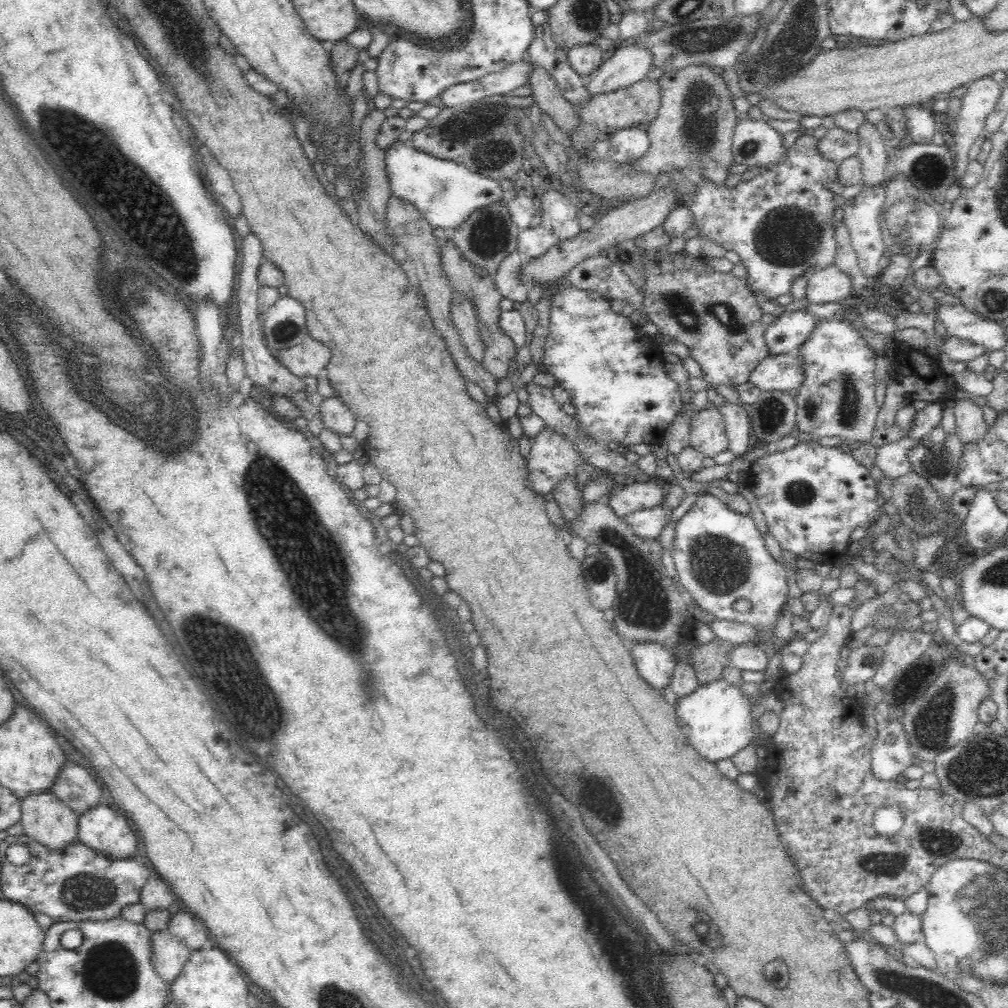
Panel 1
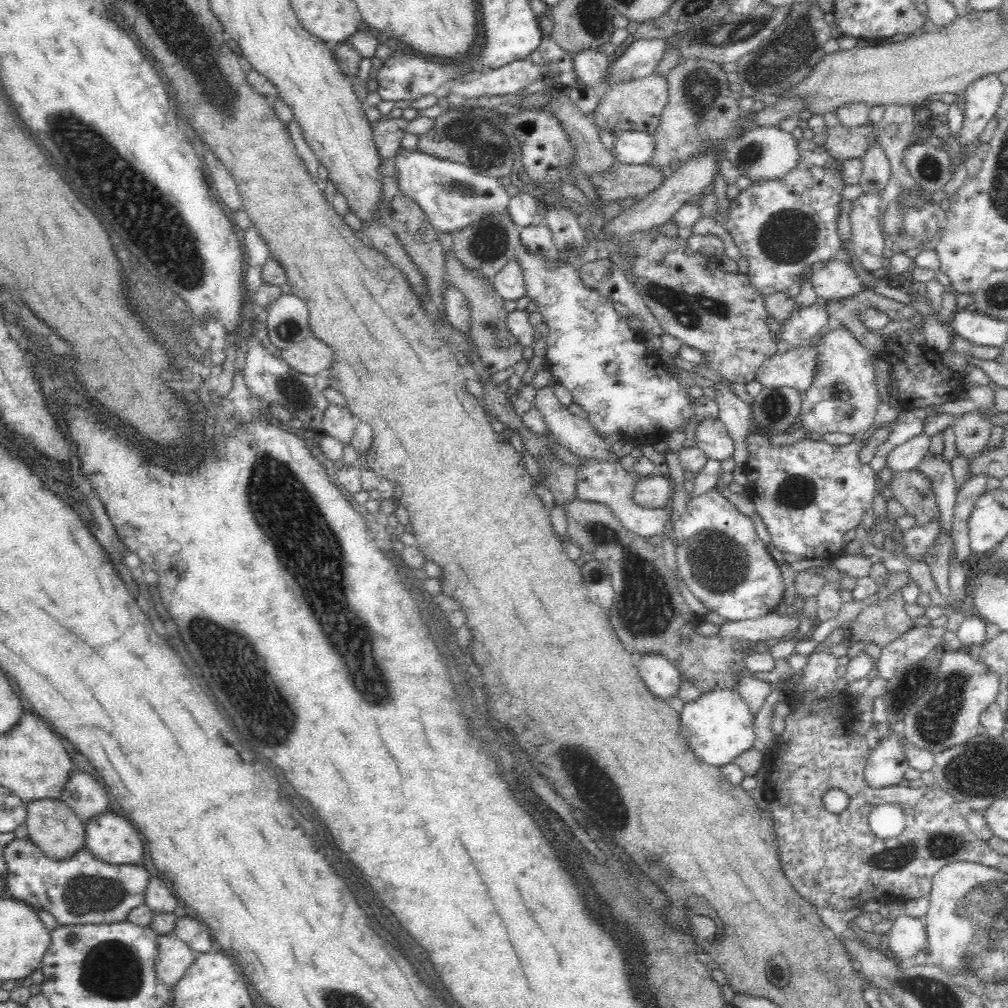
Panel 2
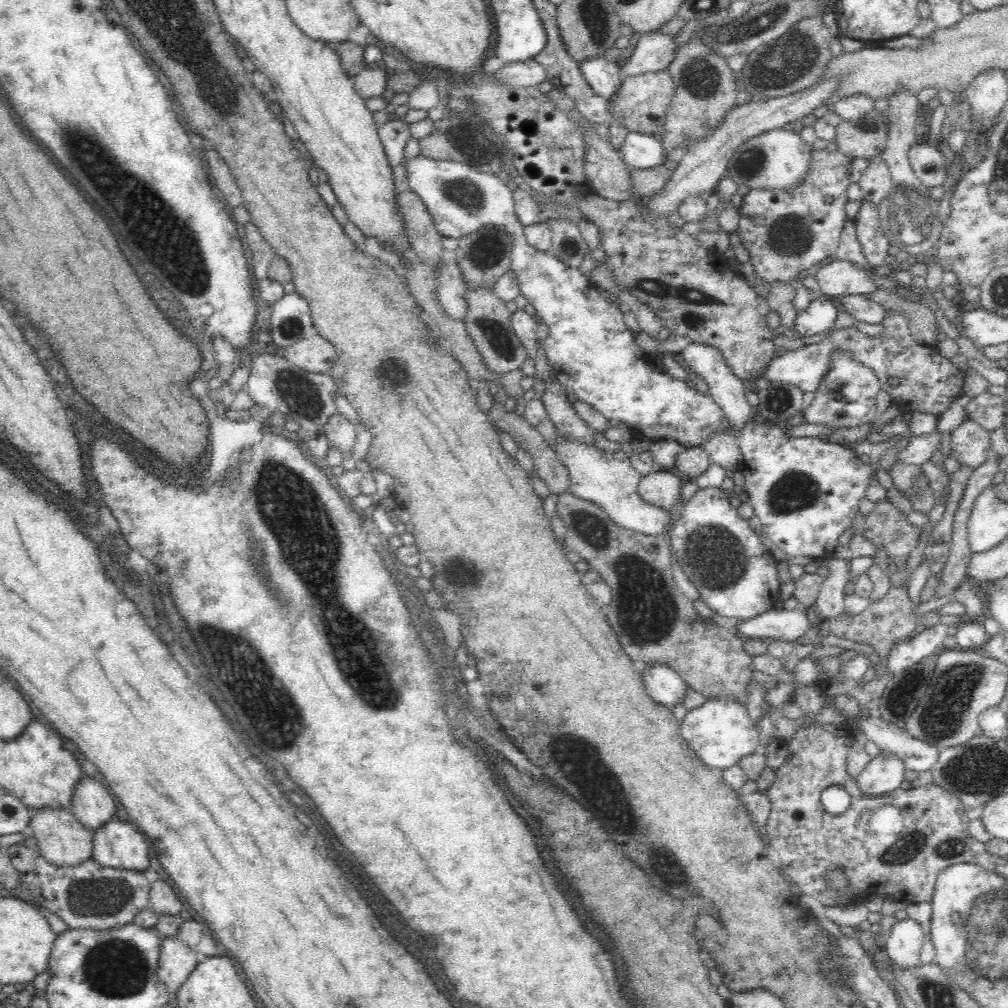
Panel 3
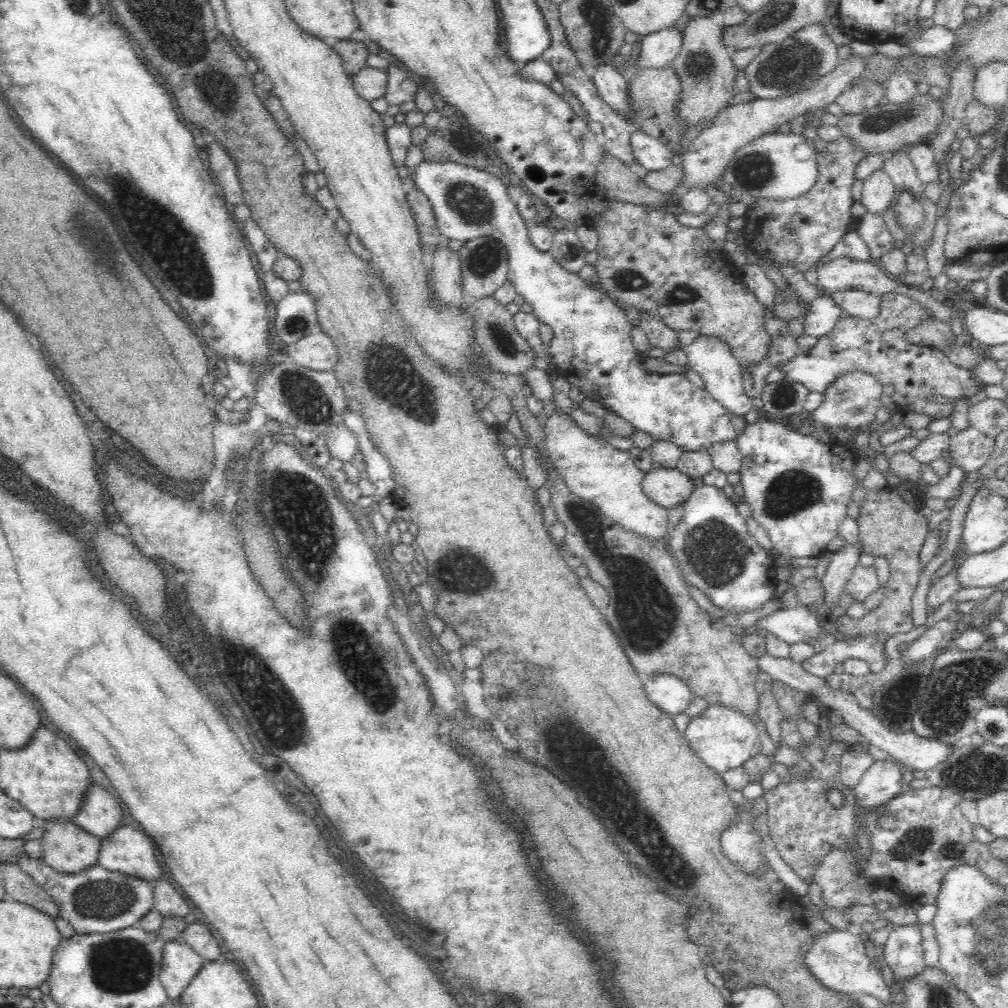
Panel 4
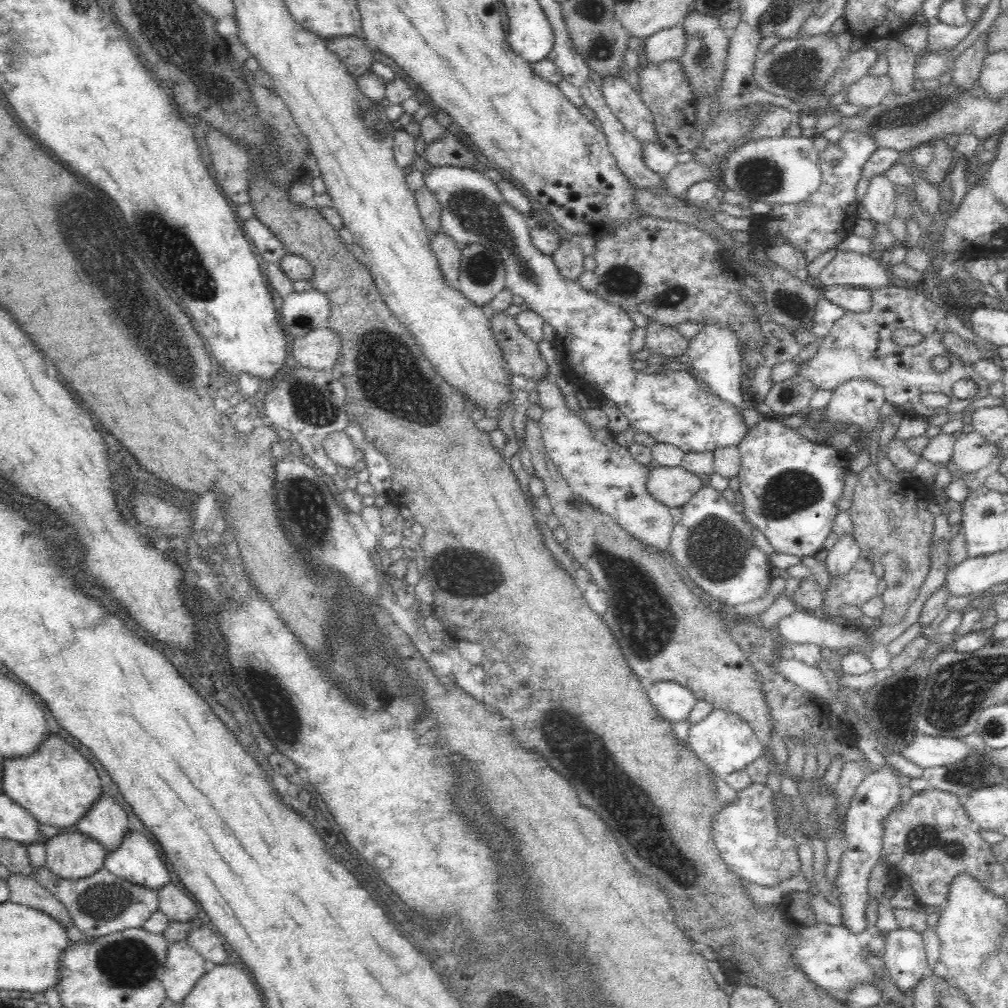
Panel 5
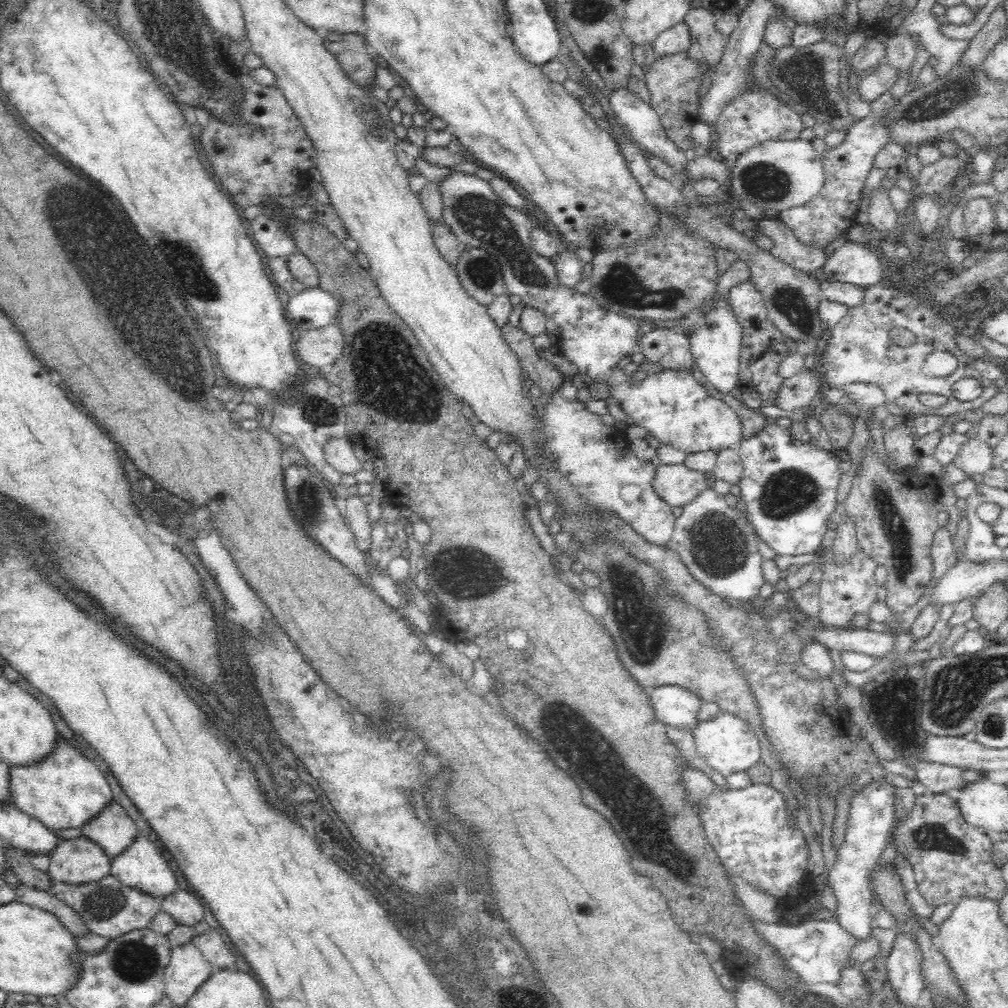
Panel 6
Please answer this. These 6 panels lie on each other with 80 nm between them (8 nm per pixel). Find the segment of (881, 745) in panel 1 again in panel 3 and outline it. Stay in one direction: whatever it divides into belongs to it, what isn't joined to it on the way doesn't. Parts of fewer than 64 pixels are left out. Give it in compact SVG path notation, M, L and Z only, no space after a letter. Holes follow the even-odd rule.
M882 750L857 776L860 791L866 796L882 796L898 789L905 780L906 765L896 755Z

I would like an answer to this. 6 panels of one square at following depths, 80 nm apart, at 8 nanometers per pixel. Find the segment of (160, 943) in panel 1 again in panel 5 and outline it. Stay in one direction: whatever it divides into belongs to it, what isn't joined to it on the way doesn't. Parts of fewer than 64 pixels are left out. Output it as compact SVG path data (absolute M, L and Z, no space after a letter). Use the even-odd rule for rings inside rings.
M186 939L178 940L166 950L165 973L161 976L167 997L180 1003L198 979L205 974L205 958Z

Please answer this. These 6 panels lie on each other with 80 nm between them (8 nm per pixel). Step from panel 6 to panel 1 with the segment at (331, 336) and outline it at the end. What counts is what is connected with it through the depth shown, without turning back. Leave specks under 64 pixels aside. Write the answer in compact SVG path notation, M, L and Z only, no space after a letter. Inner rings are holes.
M308 338L302 344L279 350L277 359L296 376L315 377L328 364L330 356L330 350L324 344Z

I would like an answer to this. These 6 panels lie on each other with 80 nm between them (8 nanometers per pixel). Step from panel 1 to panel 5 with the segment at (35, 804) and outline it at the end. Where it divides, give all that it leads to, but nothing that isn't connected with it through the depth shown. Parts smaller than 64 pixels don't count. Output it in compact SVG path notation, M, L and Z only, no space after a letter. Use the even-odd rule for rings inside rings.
M59 828L59 832L43 842L45 846L45 866L60 879L78 881L94 876L102 870L107 850L95 838L80 832L79 829Z

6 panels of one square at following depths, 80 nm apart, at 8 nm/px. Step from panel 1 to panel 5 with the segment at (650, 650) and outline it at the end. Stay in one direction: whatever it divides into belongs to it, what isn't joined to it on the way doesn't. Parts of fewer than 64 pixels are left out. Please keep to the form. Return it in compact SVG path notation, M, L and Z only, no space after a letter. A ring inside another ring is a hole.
M658 680L658 683L645 684L649 701L670 723L686 720L697 698L691 690L673 680Z

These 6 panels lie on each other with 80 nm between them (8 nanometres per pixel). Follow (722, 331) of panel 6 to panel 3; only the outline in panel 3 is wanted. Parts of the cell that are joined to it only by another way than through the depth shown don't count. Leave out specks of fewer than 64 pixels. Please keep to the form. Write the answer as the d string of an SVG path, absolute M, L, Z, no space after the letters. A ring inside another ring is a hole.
M698 343L688 344L683 348L679 355L682 356L684 362L694 368L698 372L699 376L708 383L710 387L709 395L715 401L716 404L724 412L726 421L730 424L731 432L738 436L739 432L745 427L745 424L752 419L755 409L748 404L745 398L744 384L742 380L739 380L736 375L732 374L732 371L728 369L724 357L720 355L720 351L714 347L708 345L702 345Z

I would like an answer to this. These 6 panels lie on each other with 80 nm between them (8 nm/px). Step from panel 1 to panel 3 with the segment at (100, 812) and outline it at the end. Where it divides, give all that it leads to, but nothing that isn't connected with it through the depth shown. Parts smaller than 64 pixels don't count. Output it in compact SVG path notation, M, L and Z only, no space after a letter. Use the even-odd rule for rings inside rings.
M112 818L104 826L100 826L98 830L92 830L92 858L102 867L144 873L145 870L149 870L148 851L145 834L129 821Z

